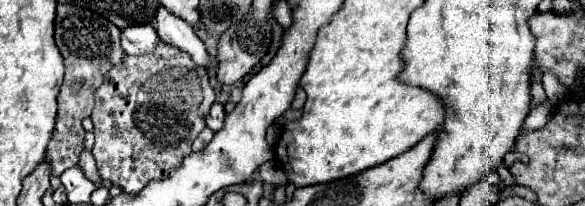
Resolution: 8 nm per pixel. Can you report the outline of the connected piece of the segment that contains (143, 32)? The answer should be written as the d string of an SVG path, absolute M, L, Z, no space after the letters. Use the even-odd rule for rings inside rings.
M135 25L121 29L121 47L127 55L147 55L153 53L159 37L153 25Z

